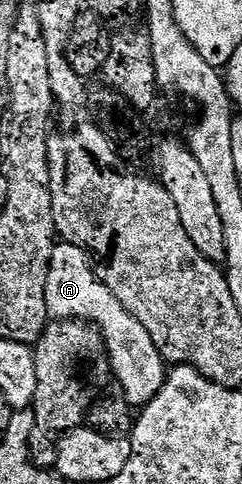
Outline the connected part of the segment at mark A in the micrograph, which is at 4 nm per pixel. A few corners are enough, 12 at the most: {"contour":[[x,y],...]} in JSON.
{"contour":[[72,243],[52,246],[41,279],[52,320],[102,338],[131,405],[161,389],[165,364],[149,333]]}

